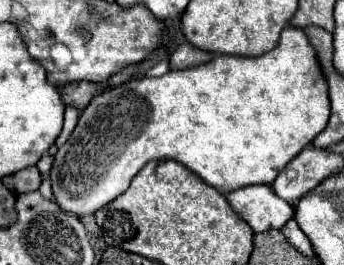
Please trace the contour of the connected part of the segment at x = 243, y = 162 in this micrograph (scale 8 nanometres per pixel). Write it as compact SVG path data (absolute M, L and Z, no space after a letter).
M286 26L278 46L262 56L242 58L220 54L208 64L188 70L170 70L160 78L130 80L94 96L82 110L70 140L54 156L50 172L54 198L66 212L78 216L94 214L98 208L124 194L132 176L146 162L162 158L184 164L220 194L252 184L272 184L278 172L326 128L328 116L328 84L316 50L304 30Z

